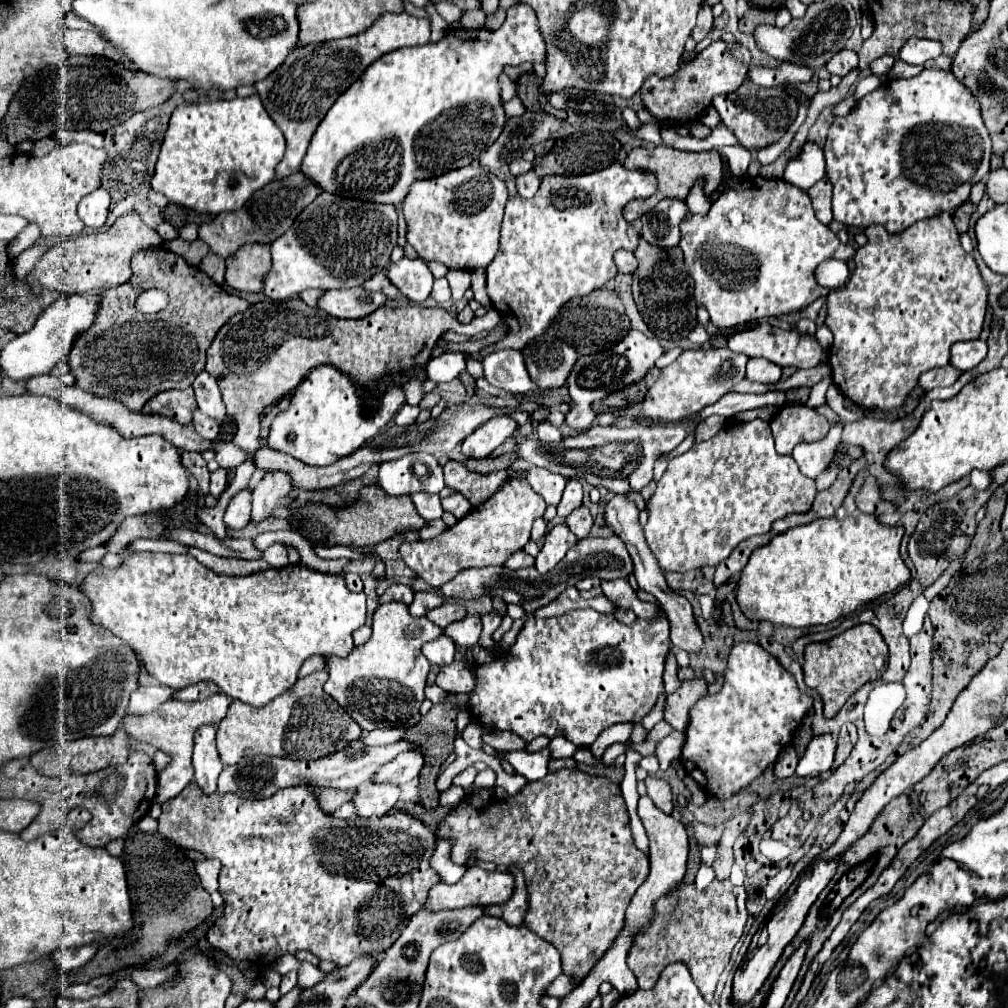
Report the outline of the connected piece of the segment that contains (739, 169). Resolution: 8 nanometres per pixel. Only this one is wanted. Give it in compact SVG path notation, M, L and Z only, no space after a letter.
M723 146L723 148L717 148L719 154L723 154L727 158L727 166L729 166L729 172L731 176L735 176L737 180L741 178L747 178L747 168L749 168L749 162L751 162L751 152L743 146Z

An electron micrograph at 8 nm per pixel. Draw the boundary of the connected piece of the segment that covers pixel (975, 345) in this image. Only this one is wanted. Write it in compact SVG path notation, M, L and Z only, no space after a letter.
M981 338L957 342L951 348L951 364L963 372L975 368L985 356L987 356L987 342L983 342Z

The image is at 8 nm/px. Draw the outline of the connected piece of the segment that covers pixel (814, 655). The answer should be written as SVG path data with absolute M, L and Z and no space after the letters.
M857 624L827 642L809 644L805 648L803 674L805 684L823 698L823 716L833 718L855 690L859 690L865 682L879 680L885 670L887 654L887 644L871 624Z

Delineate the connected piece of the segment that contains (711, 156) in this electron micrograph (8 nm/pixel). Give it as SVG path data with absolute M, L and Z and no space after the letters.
M635 148L629 152L627 160L625 160L625 166L629 170L651 170L657 180L659 180L659 190L647 198L647 200L635 200L635 202L629 202L629 206L625 206L623 210L623 216L633 222L637 218L641 218L643 214L647 214L659 200L663 198L677 198L677 200L685 200L689 190L693 188L693 184L701 178L705 180L703 182L703 192L707 196L711 196L715 192L715 188L721 184L721 174L723 174L723 162L721 162L721 156L717 152L687 152L687 150L671 150L671 148L653 148L653 150L647 150L647 148Z

